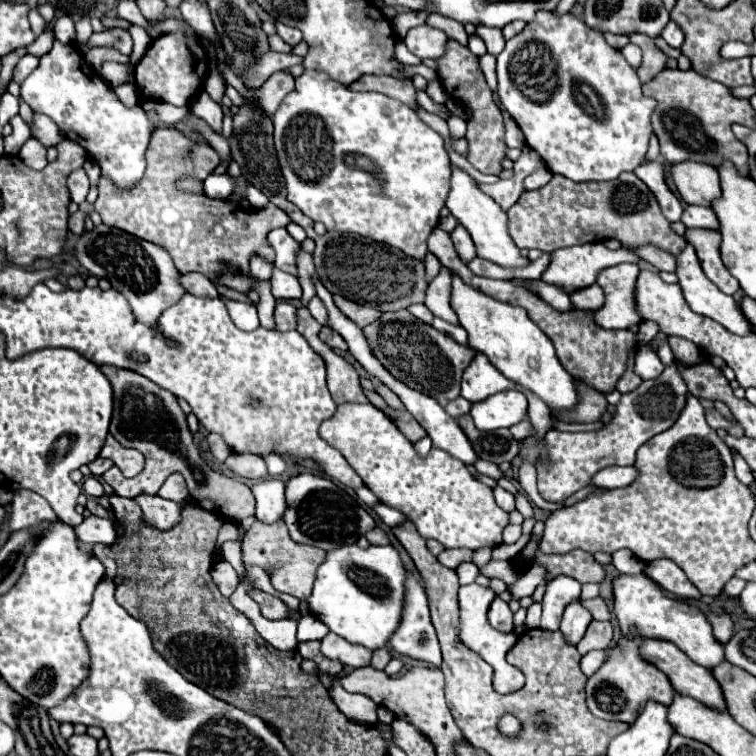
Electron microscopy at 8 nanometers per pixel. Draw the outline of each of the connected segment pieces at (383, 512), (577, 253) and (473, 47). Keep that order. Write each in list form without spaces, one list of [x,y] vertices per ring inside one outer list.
[[[384,502],[374,504],[372,510],[374,510],[374,512],[380,516],[380,520],[382,520],[386,526],[390,526],[390,528],[394,528],[394,526],[398,526],[398,524],[404,522],[404,514],[400,514],[400,512],[394,510],[392,506],[386,506]]]
[[[590,242],[590,244],[580,244],[580,246],[570,246],[570,248],[562,248],[552,252],[552,262],[546,268],[546,274],[542,274],[542,280],[546,284],[554,284],[558,288],[562,288],[566,294],[572,294],[574,290],[582,290],[586,286],[592,286],[596,282],[596,274],[608,266],[616,266],[622,262],[640,262],[640,258],[626,250],[608,250],[602,242]]]
[[[478,35],[469,36],[468,48],[473,54],[475,54],[478,57],[487,53],[485,43]]]

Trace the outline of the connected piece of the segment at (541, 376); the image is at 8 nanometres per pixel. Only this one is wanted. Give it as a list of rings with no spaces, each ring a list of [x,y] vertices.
[[[452,272],[450,304],[458,314],[460,326],[468,332],[468,346],[482,352],[506,378],[538,394],[552,412],[576,406],[578,394],[574,378],[560,364],[552,340],[528,318],[524,308],[500,302],[478,288],[464,284],[456,272]]]

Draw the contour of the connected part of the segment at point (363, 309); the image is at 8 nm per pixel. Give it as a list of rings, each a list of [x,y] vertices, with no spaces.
[[[334,296],[334,302],[336,302],[336,306],[338,306],[338,308],[340,308],[352,322],[356,322],[360,328],[368,326],[370,322],[374,322],[376,318],[382,316],[382,312],[380,312],[378,308],[372,308],[372,306],[360,306],[360,304],[350,302],[350,300],[342,298],[342,296]]]

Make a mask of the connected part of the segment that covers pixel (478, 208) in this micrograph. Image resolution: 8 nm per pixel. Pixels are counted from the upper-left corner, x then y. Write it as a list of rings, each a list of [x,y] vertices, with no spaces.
[[[452,164],[452,178],[450,178],[450,194],[446,198],[446,208],[450,214],[468,230],[468,234],[474,240],[476,252],[480,258],[486,258],[490,262],[496,262],[500,266],[526,266],[528,258],[520,256],[520,250],[514,246],[510,234],[508,234],[508,218],[502,208],[480,190],[478,182],[464,172],[462,168]]]

